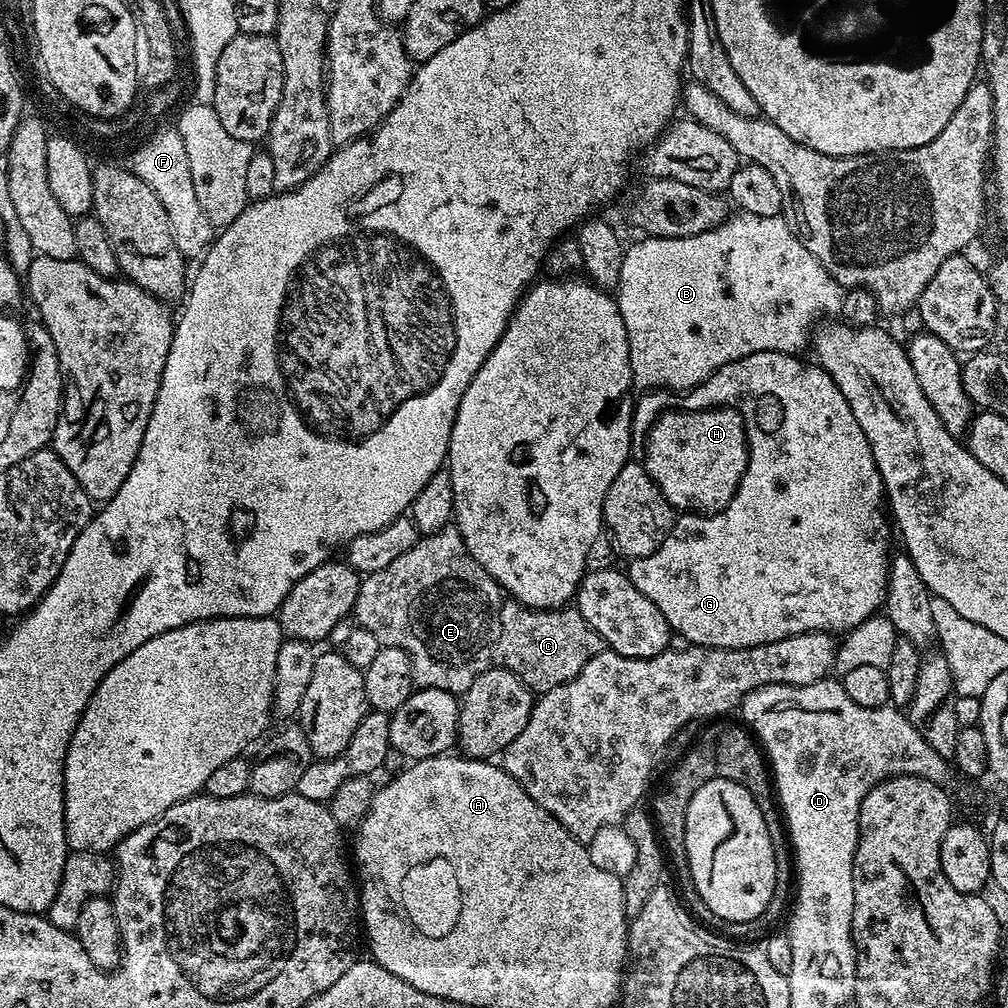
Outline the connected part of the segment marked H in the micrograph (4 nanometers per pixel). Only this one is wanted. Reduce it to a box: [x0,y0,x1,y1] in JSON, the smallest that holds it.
[642,409,748,509]

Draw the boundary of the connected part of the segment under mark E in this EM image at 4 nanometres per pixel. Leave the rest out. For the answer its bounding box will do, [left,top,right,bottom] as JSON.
[351,526,502,694]

